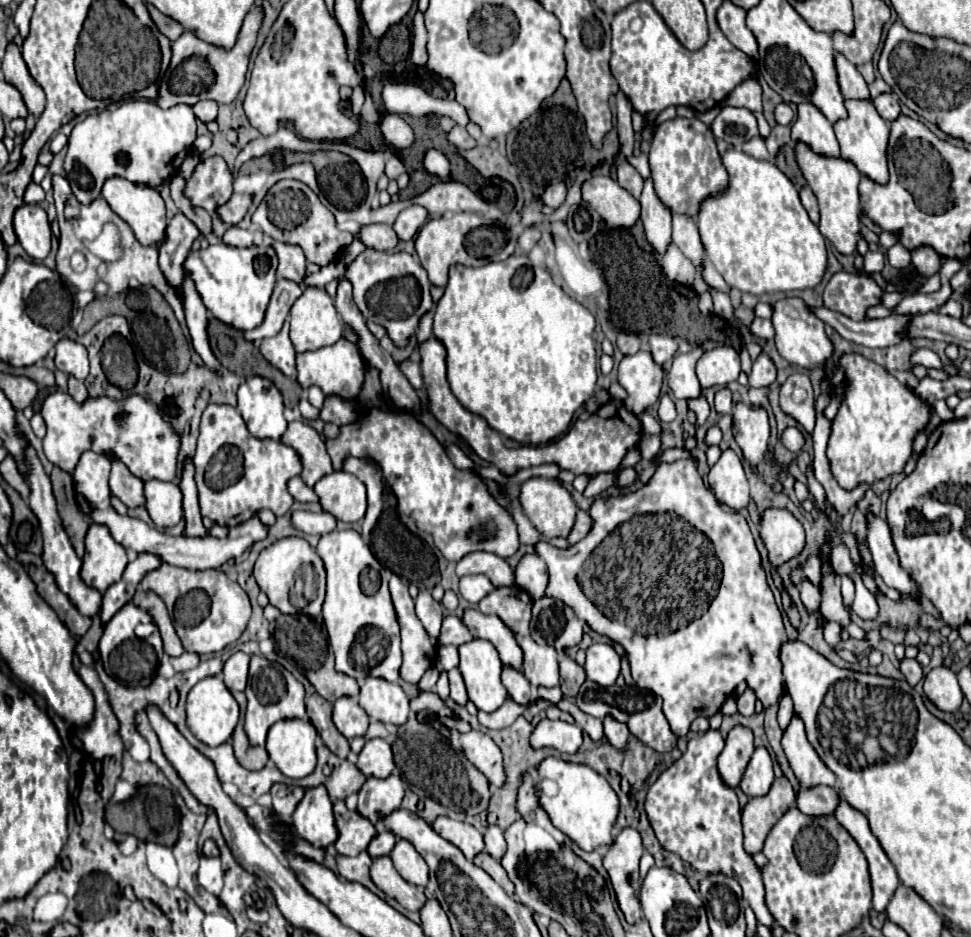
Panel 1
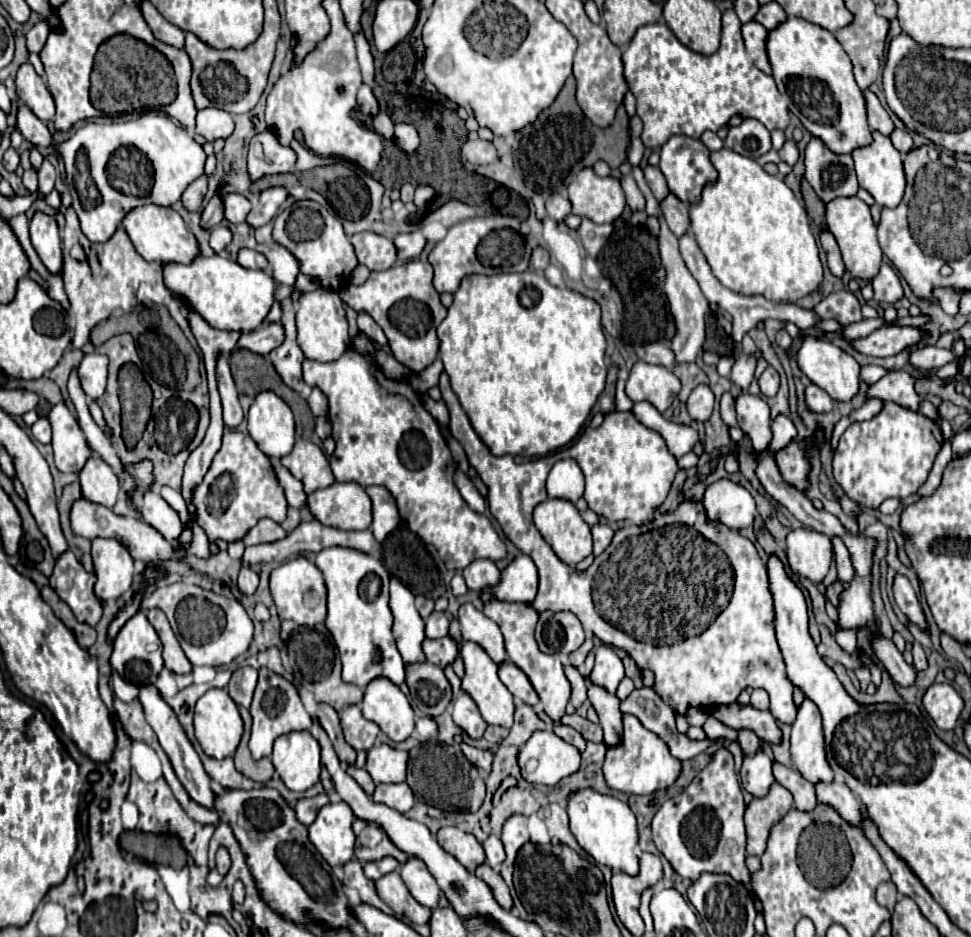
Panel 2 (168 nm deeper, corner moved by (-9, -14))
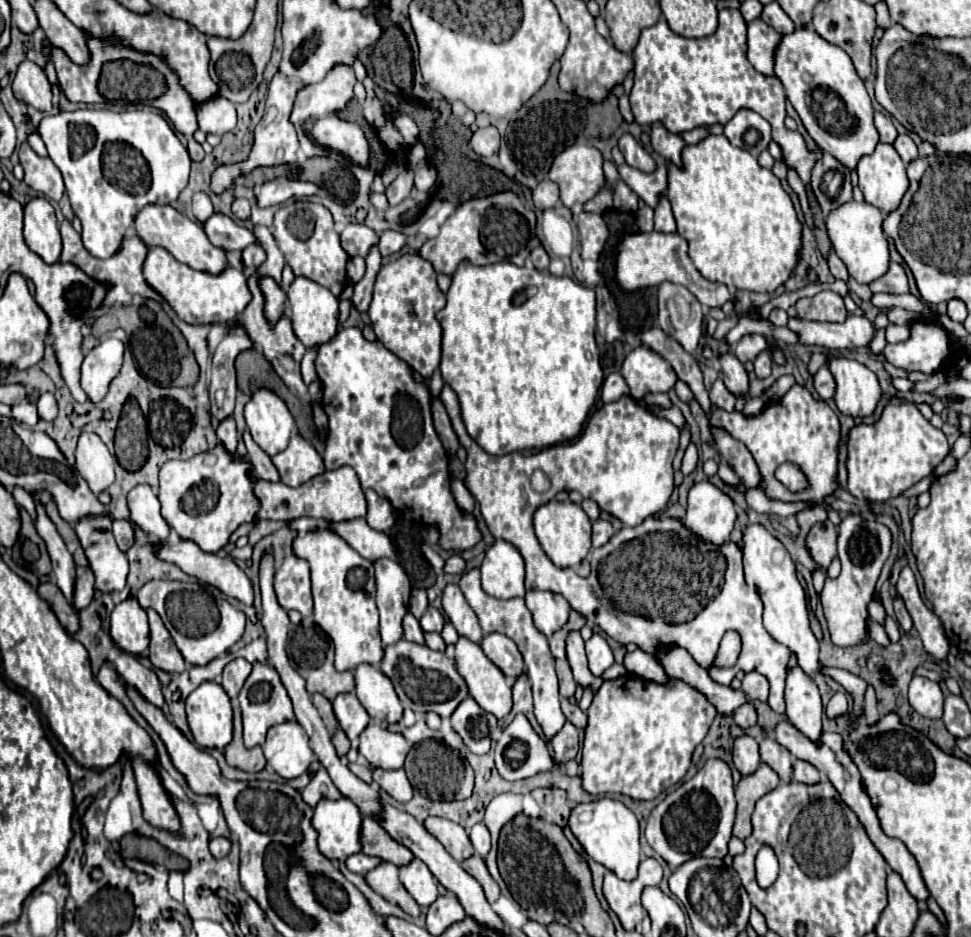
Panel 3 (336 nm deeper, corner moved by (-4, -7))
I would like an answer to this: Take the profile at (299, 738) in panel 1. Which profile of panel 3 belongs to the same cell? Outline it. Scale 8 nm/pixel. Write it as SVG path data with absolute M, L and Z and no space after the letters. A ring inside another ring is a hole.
M296 721L270 727L262 749L268 765L284 779L300 777L314 759L308 735Z

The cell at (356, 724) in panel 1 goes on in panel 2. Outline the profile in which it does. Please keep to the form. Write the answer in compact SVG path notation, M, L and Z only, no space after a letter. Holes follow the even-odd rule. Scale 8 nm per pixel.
M347 706L341 712L341 726L343 726L347 744L353 746L357 752L359 750L367 752L375 746L379 726L375 722L369 722L367 718L363 718L359 706Z

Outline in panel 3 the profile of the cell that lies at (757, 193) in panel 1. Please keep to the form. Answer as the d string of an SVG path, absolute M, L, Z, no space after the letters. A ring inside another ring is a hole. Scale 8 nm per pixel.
M708 135L704 137L700 143L696 145L686 145L684 151L682 151L682 165L676 167L674 163L666 163L666 169L668 169L668 199L670 199L670 205L672 205L672 213L674 213L674 219L676 219L676 231L678 235L682 235L686 241L688 241L688 255L694 263L694 267L698 269L698 273L708 279L708 281L718 281L718 283L724 283L728 285L730 289L746 289L746 291L758 291L758 293L770 293L774 291L778 285L782 285L798 257L796 253L800 251L800 223L796 219L796 211L792 207L792 201L788 197L788 193L782 189L780 181L774 177L774 173L770 169L764 169L760 167L758 159L754 155L750 155L748 151L740 149L740 147L734 147L726 135Z

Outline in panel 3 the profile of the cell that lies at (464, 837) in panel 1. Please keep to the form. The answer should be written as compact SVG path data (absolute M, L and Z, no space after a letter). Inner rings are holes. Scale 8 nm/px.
M428 817L424 819L424 827L430 835L434 835L442 845L444 849L460 863L468 857L472 857L474 853L474 847L464 831L464 827L460 827L458 823L454 821L448 821L448 819L442 819L442 817Z

